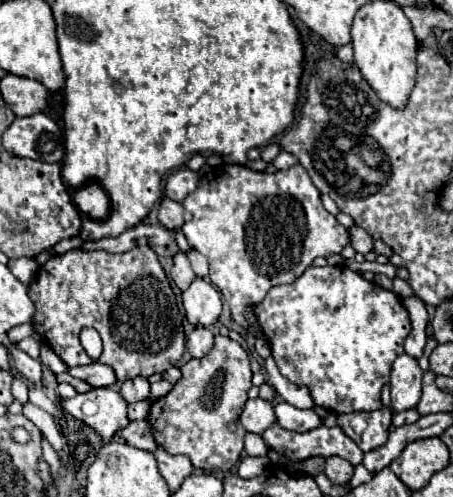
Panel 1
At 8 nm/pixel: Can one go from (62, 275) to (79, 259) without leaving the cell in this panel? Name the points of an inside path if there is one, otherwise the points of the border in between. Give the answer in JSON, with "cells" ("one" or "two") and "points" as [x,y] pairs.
{"cells":"one","points":[[64,265]]}

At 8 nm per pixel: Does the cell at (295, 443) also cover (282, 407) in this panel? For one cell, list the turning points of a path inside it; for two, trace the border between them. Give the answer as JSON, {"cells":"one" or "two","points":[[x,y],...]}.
{"cells":"two","points":[[276,423],[281,428],[283,428],[283,430],[296,433],[309,432],[309,430],[314,430],[315,428],[321,427],[322,424]]}

